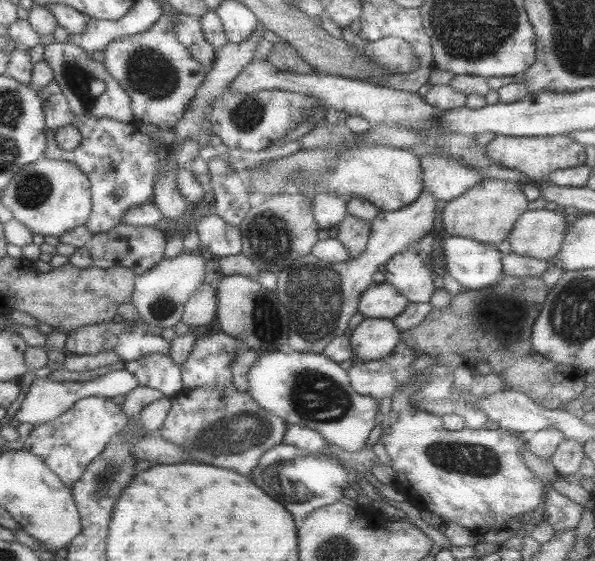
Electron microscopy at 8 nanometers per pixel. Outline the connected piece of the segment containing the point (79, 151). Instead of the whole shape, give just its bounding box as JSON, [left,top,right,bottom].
[37,81,168,234]

